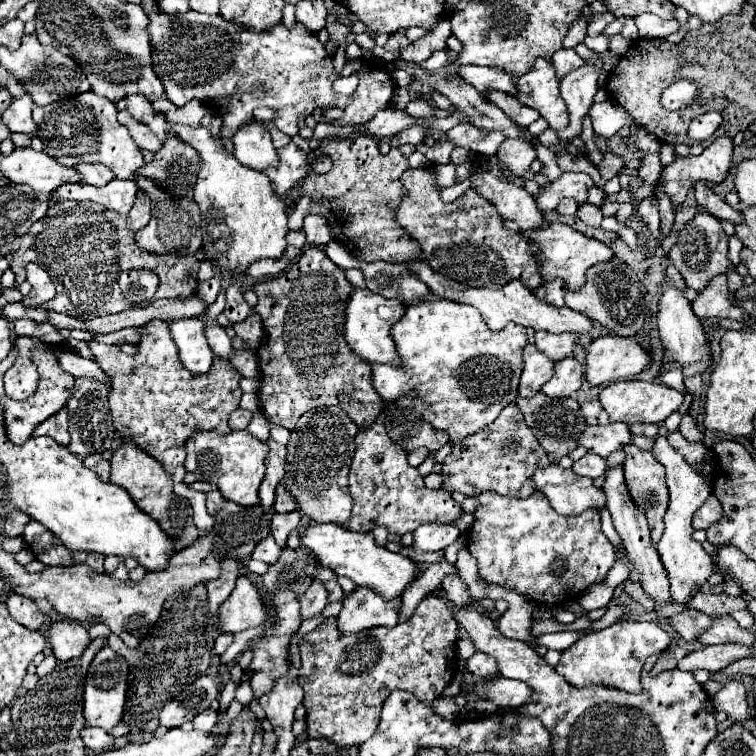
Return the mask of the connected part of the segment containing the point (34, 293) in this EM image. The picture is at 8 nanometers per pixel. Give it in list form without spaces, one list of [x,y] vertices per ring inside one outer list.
[[[30,263],[26,267],[26,281],[32,285],[32,291],[22,299],[22,305],[26,309],[36,309],[36,307],[44,305],[46,301],[54,299],[56,291],[54,291],[54,283],[52,283],[50,275],[36,263]]]

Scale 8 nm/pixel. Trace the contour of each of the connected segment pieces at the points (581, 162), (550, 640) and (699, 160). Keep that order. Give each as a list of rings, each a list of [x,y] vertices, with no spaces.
[[[564,153],[564,155],[556,155],[556,161],[558,161],[558,167],[562,171],[584,171],[584,173],[588,173],[594,179],[596,185],[604,187],[604,181],[602,181],[598,169],[586,157],[574,157],[570,153]]]
[[[562,631],[562,633],[544,633],[544,635],[538,635],[534,645],[536,647],[546,647],[546,649],[556,649],[556,651],[564,651],[568,649],[576,639],[580,639],[582,633],[576,633],[576,631]]]
[[[720,135],[698,157],[676,157],[676,161],[660,175],[664,181],[664,193],[668,193],[674,205],[682,205],[696,181],[724,181],[732,163],[732,147],[732,139]]]

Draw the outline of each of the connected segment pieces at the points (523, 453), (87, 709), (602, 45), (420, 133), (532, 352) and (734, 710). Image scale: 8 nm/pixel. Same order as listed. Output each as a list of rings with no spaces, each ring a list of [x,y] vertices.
[[[516,403],[508,405],[494,423],[478,431],[476,435],[454,443],[450,455],[442,467],[442,487],[446,491],[460,491],[464,495],[480,495],[482,491],[494,491],[506,497],[528,497],[532,489],[532,473],[552,463],[542,451],[538,439],[524,423]]]
[[[104,645],[98,655],[92,659],[86,687],[84,687],[84,719],[88,725],[102,727],[110,731],[114,725],[122,721],[124,707],[126,707],[126,693],[128,693],[128,663],[124,657],[116,655],[108,645]]]
[[[586,35],[582,43],[584,43],[588,49],[592,49],[592,51],[598,51],[598,53],[604,53],[604,51],[608,49],[608,41],[606,41],[606,37],[604,37],[604,35],[596,35],[596,37],[590,37],[590,35]]]
[[[416,123],[416,125],[412,125],[412,127],[404,129],[404,131],[402,131],[402,135],[396,135],[396,137],[392,137],[390,145],[392,145],[392,147],[404,145],[404,143],[418,145],[418,143],[422,143],[422,139],[424,139],[428,133],[430,133],[430,127],[426,127],[426,125],[418,125],[418,123]]]
[[[526,345],[524,347],[524,369],[520,375],[518,393],[522,397],[534,397],[552,375],[554,375],[554,361],[550,361],[534,345]]]
[[[730,679],[728,683],[724,683],[722,689],[712,697],[712,701],[718,711],[726,711],[728,717],[736,721],[750,717],[748,703],[746,703],[746,689],[736,679]]]

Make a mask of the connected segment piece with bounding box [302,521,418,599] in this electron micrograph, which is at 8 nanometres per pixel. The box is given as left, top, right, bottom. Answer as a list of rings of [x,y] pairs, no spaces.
[[[310,523],[302,535],[302,543],[316,555],[316,559],[324,567],[330,567],[336,575],[350,577],[360,587],[374,589],[384,599],[394,599],[402,595],[406,585],[414,581],[414,575],[418,573],[416,563],[412,563],[408,557],[392,553],[386,547],[376,547],[372,533],[356,533],[336,523]]]

